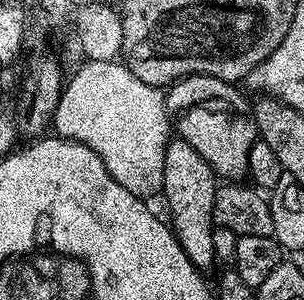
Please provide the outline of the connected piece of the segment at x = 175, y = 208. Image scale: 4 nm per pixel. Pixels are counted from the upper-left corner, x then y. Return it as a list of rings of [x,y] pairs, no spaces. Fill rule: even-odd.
[[[181,138],[171,139],[164,154],[164,178],[162,179],[161,195],[166,196],[166,208],[170,211],[168,223],[175,238],[180,242],[184,254],[200,270],[215,267],[216,261],[212,250],[212,234],[215,230],[212,218],[212,202],[219,185],[213,170],[188,146],[188,142]]]

